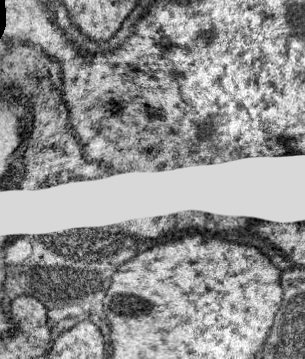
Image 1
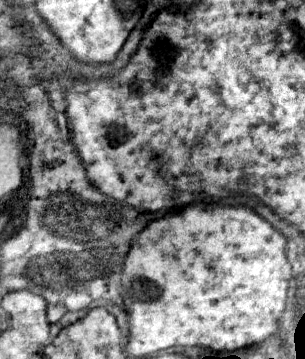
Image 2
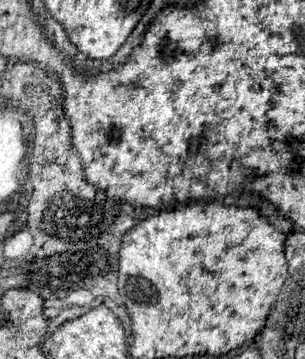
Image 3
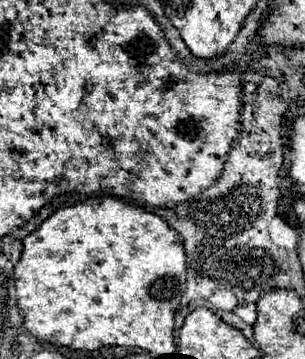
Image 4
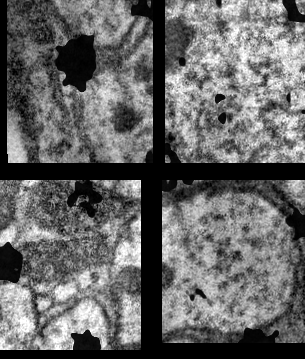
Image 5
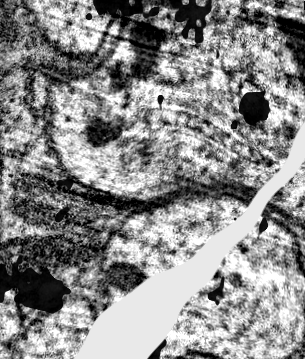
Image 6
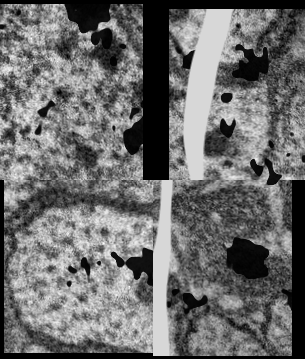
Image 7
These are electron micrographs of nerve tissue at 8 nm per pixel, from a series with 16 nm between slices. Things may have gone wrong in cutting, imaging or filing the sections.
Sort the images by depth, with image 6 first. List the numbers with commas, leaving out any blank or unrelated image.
6, 5, 2, 4, 7, 3, 1

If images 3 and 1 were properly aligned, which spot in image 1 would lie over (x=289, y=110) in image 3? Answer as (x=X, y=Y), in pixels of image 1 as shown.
(x=282, y=111)

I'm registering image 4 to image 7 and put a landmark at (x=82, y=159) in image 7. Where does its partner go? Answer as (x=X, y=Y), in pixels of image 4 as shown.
(x=104, y=146)

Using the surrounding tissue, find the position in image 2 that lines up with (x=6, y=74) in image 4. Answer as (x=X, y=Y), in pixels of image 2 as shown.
(x=297, y=72)

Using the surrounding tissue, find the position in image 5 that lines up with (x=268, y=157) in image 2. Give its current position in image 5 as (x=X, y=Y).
(x=280, y=140)

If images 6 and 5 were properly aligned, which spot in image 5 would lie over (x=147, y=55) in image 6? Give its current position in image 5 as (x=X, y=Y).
(x=176, y=51)

